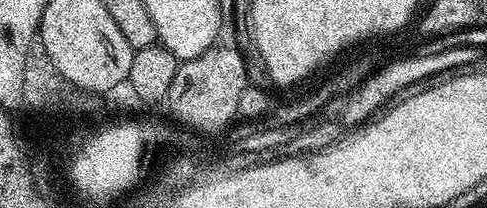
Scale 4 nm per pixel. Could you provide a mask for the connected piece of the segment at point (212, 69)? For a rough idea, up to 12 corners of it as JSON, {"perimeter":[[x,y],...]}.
{"perimeter":[[216,44],[184,59],[167,99],[189,126],[238,117],[245,55]]}

